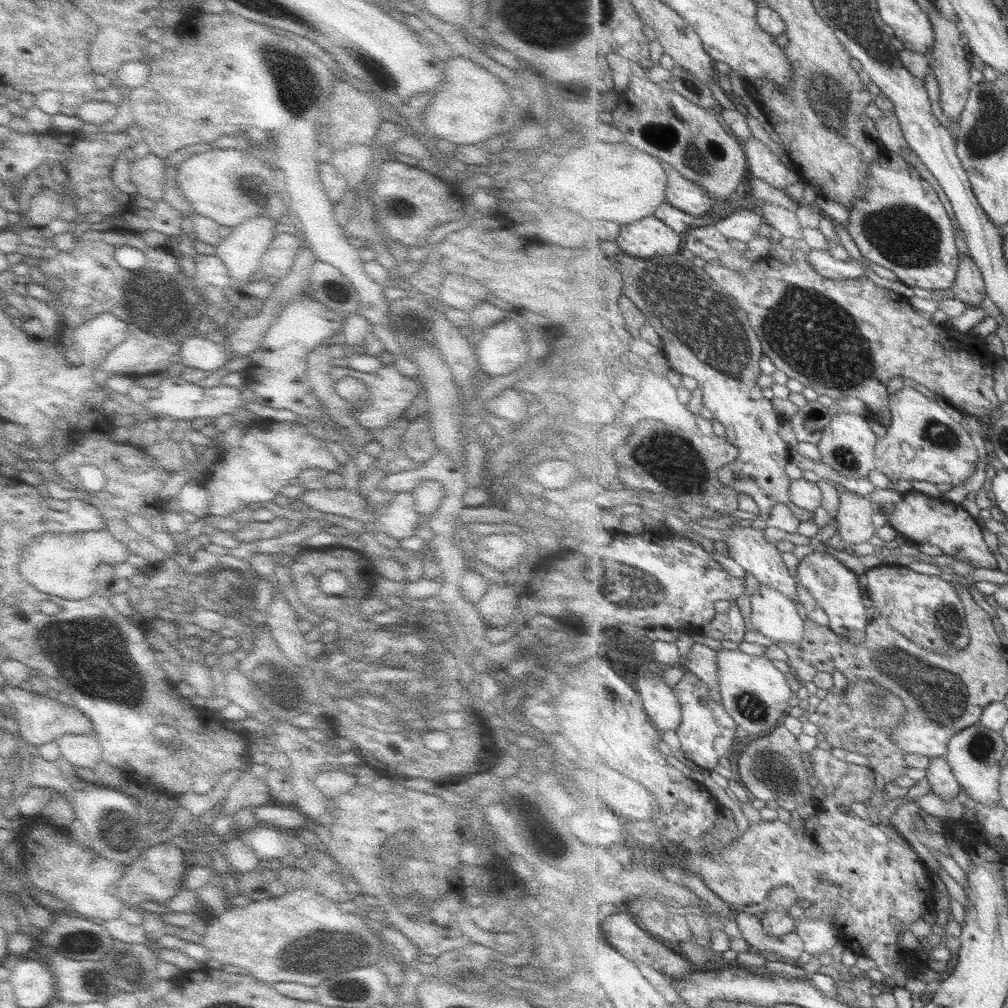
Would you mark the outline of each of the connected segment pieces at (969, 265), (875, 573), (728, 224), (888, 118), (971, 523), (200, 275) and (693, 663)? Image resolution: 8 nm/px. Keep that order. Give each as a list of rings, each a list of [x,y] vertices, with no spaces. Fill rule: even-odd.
[[[961,254],[959,276],[956,285],[952,288],[955,298],[966,302],[970,306],[980,307],[984,300],[989,298],[987,284],[978,262],[972,258],[972,254]]]
[[[889,564],[867,570],[868,592],[878,614],[885,616],[895,630],[912,642],[939,654],[957,654],[971,644],[967,609],[958,586],[940,575],[914,572],[909,567]]]
[[[739,209],[732,216],[715,225],[724,236],[728,236],[731,240],[741,240],[748,243],[763,234],[763,223],[764,218],[758,216],[756,212]]]
[[[882,92],[875,99],[875,104],[884,112],[880,118],[876,119],[876,126],[879,128],[885,152],[890,155],[902,155],[902,152],[910,149],[910,146],[905,138],[903,126],[896,113],[894,102],[888,98],[886,93]]]
[[[912,490],[888,512],[893,528],[914,544],[929,542],[938,546],[945,554],[976,568],[998,569],[996,554],[984,541],[984,530],[977,520],[973,507],[957,504],[955,500],[932,497]]]
[[[216,252],[211,255],[196,254],[194,265],[196,272],[193,279],[198,289],[205,290],[210,284],[219,288],[231,287],[230,271]]]
[[[695,644],[686,659],[682,660],[681,667],[692,671],[700,680],[710,687],[719,686],[720,683],[720,660],[719,652],[704,646]]]

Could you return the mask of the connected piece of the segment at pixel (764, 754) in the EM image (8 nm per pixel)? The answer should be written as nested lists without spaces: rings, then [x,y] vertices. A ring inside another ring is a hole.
[[[786,725],[778,726],[764,741],[754,740],[752,746],[748,746],[741,755],[739,772],[751,798],[766,802],[776,800],[792,813],[806,804],[817,808],[819,803],[814,794],[818,780],[816,776],[810,779],[804,763],[804,750],[798,744],[798,737]]]

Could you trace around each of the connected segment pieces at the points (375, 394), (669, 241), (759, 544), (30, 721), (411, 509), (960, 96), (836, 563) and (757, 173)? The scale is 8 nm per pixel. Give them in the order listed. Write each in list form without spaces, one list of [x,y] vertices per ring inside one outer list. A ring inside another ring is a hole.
[[[384,363],[374,374],[364,374],[364,372],[350,367],[333,365],[331,376],[336,380],[336,383],[338,380],[348,378],[348,376],[354,376],[354,378],[358,378],[358,380],[368,386],[368,390],[370,390],[370,403],[368,403],[368,406],[362,405],[362,409],[358,413],[355,413],[355,415],[357,421],[369,431],[382,430],[389,424],[392,424],[392,422],[396,422],[400,417],[404,417],[406,410],[412,406],[414,398],[419,396],[418,393],[421,389],[420,383],[413,377],[402,375],[402,372],[398,370],[395,363]]]
[[[656,216],[622,227],[613,249],[641,259],[680,253],[684,238]]]
[[[733,523],[732,526],[725,530],[725,539],[729,547],[729,553],[732,558],[735,558],[748,573],[754,575],[761,585],[770,585],[776,587],[776,589],[782,591],[782,593],[788,595],[788,597],[794,599],[798,598],[798,584],[790,570],[788,570],[788,565],[786,566],[784,562],[784,557],[782,558],[782,550],[778,549],[778,546],[768,541],[768,538],[764,537],[766,532],[764,529],[756,529],[752,526],[742,527]],[[735,531],[735,532],[732,532]]]
[[[12,683],[1,689],[7,697],[7,705],[16,709],[14,717],[19,724],[19,732],[27,744],[40,746],[44,743],[58,740],[65,734],[94,735],[94,723],[88,715],[77,707],[60,704],[60,700],[53,700],[47,695],[30,692],[28,687],[15,687]]]
[[[400,492],[390,500],[388,508],[378,518],[383,525],[383,533],[386,533],[399,541],[403,538],[422,533],[419,524],[419,514],[415,510],[414,497],[409,492]]]
[[[932,12],[931,17],[936,29],[936,44],[934,44],[934,50],[928,52],[931,68],[934,70],[940,85],[943,112],[948,118],[952,118],[954,122],[958,122],[958,120],[961,121],[964,109],[967,108],[974,85],[972,83],[972,52],[962,44],[962,32],[958,23],[954,22],[954,20],[948,20],[948,18],[946,18],[944,14],[940,14],[940,12]]]
[[[824,551],[808,554],[798,566],[797,580],[814,596],[819,606],[830,618],[829,627],[845,640],[861,644],[867,641],[868,626],[871,624],[868,616],[868,606],[864,604],[866,598],[860,585],[859,575],[842,564],[838,558]]]
[[[752,137],[745,142],[749,166],[754,177],[768,182],[784,192],[789,186],[802,182],[796,171],[790,170],[784,160],[762,140]]]

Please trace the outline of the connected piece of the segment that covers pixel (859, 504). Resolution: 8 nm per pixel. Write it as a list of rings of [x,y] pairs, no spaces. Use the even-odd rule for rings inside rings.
[[[844,490],[841,496],[837,520],[838,532],[846,544],[845,548],[869,542],[872,536],[876,536],[874,514],[880,507],[871,498],[854,491]]]

